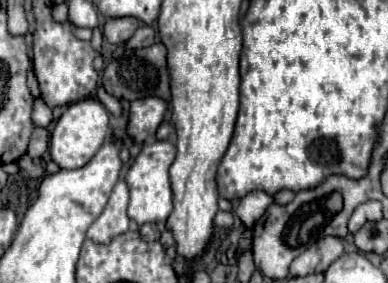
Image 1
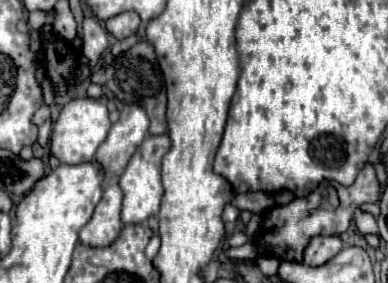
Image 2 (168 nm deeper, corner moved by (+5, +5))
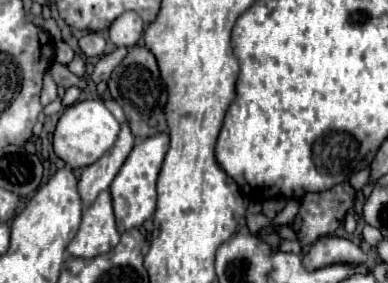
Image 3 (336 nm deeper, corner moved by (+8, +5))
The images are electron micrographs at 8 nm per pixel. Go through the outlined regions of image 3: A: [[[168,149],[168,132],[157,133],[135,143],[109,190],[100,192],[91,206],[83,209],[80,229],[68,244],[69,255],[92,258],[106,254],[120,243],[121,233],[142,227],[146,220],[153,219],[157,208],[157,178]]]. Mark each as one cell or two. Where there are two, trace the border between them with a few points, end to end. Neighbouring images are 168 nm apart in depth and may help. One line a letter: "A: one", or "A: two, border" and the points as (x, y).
A: two, border (109, 190), (115, 224), (120, 233)

